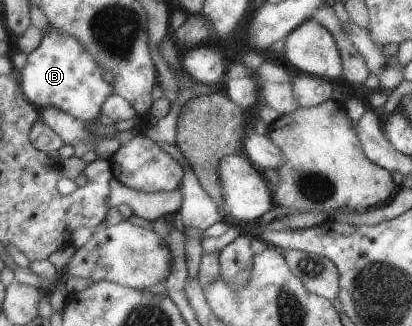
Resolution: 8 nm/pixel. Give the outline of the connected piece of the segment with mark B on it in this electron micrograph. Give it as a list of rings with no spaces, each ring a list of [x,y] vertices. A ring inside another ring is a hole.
[[[49,27],[18,71],[23,96],[38,110],[53,107],[84,123],[98,121],[101,103],[114,94],[106,73],[75,37]]]

